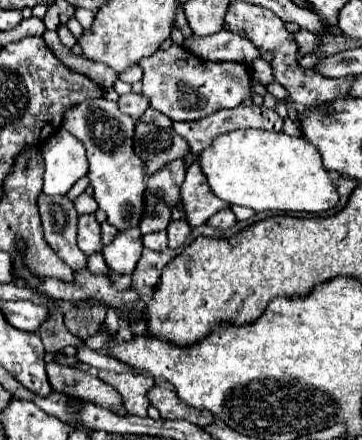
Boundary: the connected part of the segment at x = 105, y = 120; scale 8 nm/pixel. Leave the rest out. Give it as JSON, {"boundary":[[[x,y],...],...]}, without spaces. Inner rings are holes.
{"boundary":[[[87,99],[75,107],[71,107],[63,117],[63,127],[77,137],[85,149],[89,159],[89,181],[95,189],[93,199],[97,201],[99,209],[105,211],[107,221],[125,231],[129,227],[137,227],[141,223],[143,207],[145,207],[145,163],[133,151],[133,131],[135,119],[121,113],[115,101],[101,99]]]}

